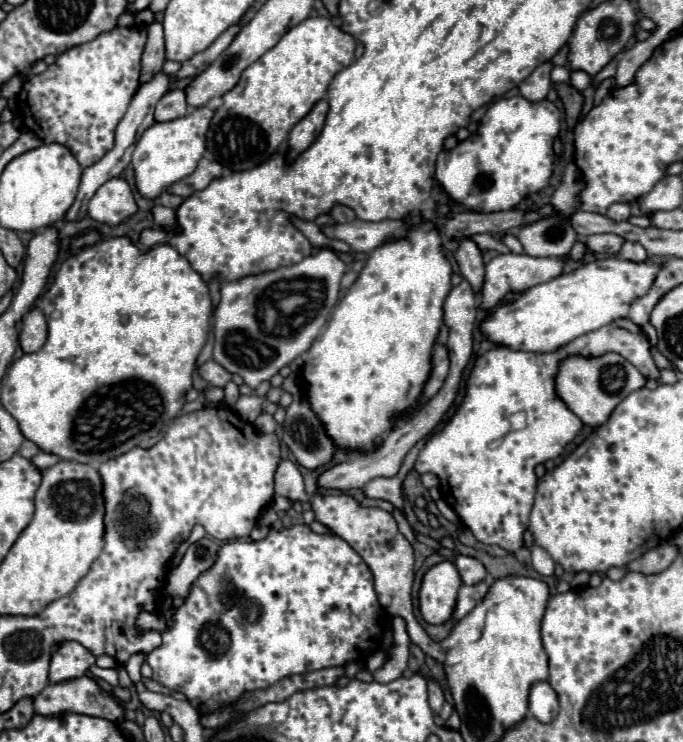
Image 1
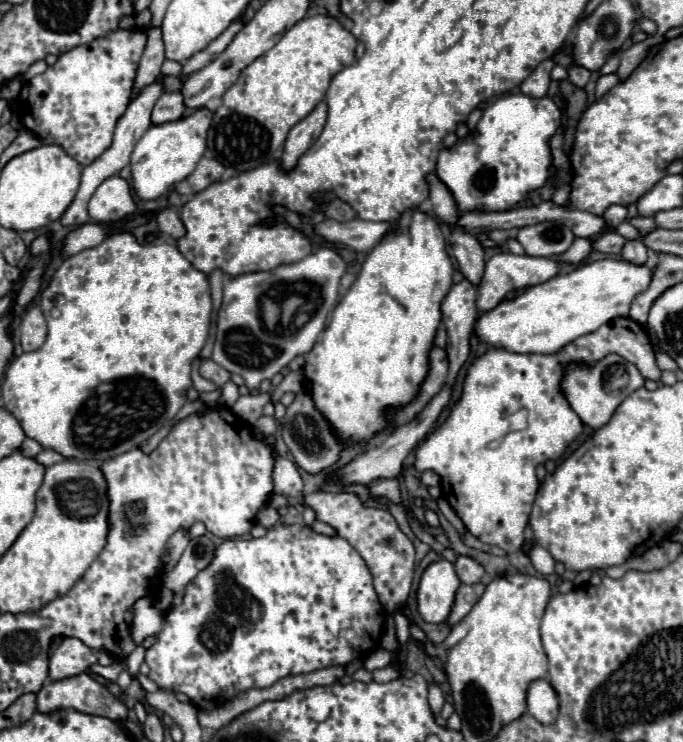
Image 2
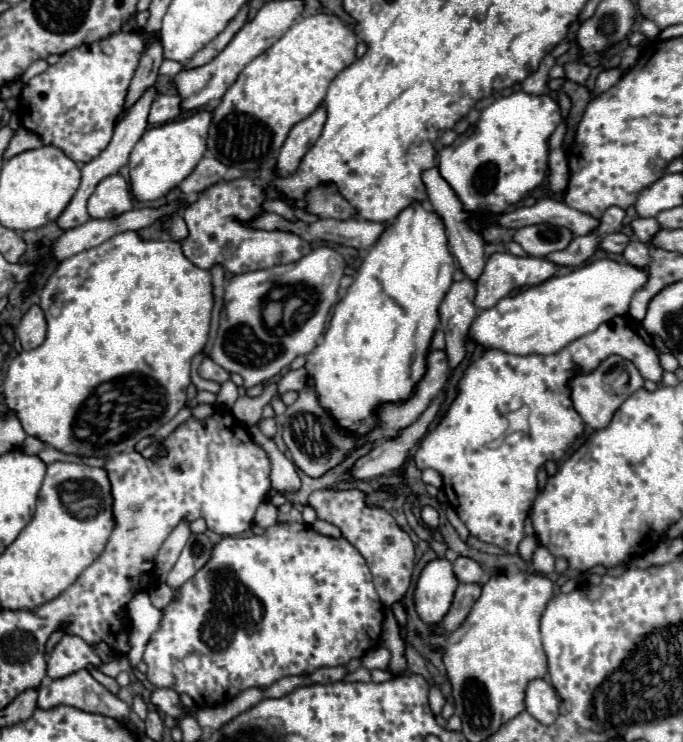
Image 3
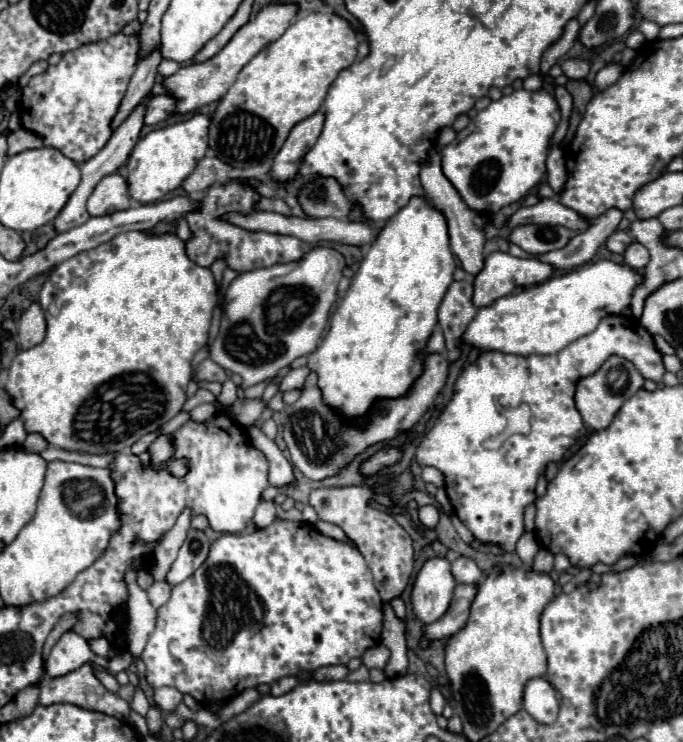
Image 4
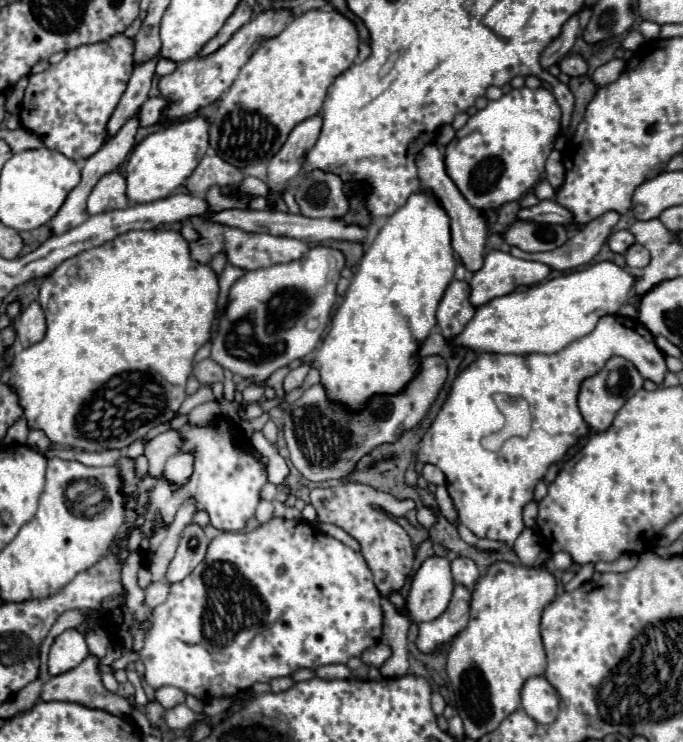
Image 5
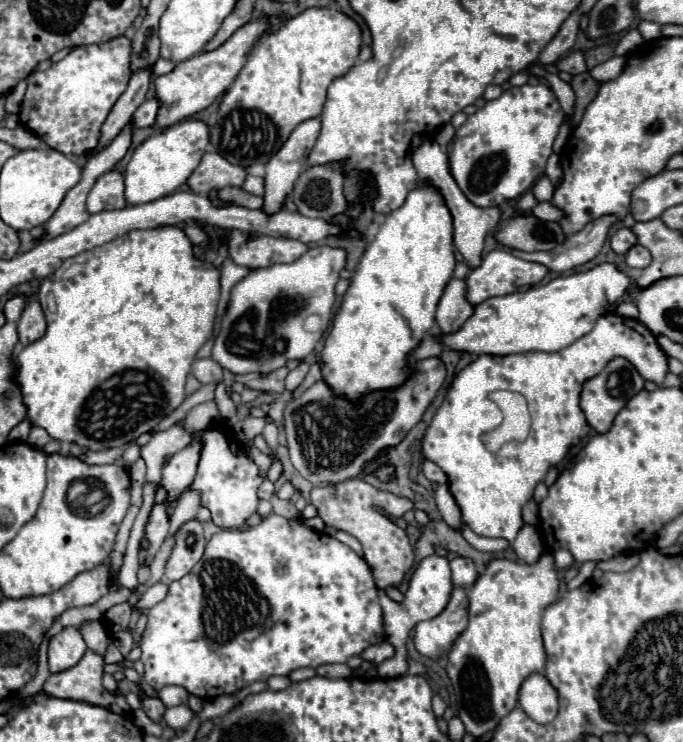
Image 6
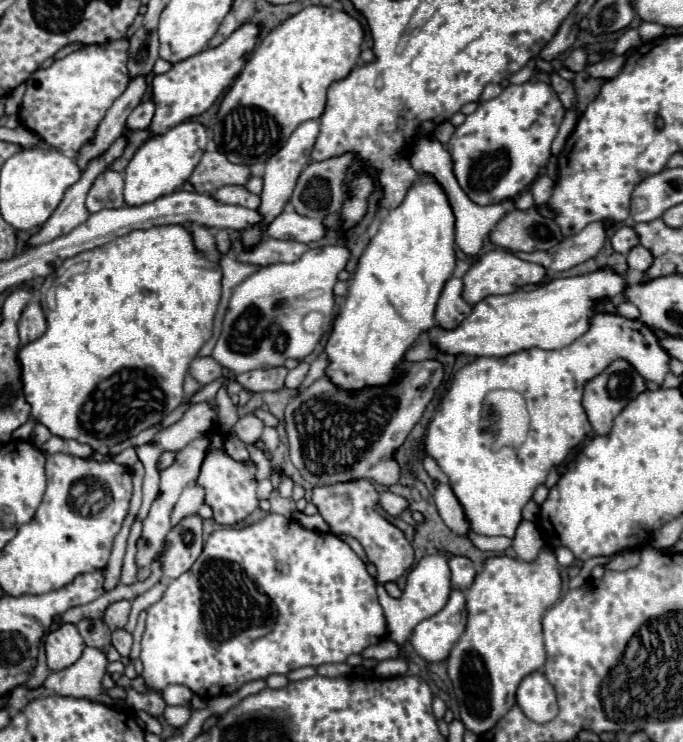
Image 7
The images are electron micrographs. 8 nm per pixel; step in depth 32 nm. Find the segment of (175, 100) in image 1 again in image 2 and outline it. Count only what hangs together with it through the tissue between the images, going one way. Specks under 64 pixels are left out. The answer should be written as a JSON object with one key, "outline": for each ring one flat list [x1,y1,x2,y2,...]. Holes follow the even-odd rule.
{"outline":[[172,92,172,94,162,94,158,98,158,102,152,108,152,124,164,124,164,122,172,122,182,118,186,112,184,108,184,98,180,92]]}

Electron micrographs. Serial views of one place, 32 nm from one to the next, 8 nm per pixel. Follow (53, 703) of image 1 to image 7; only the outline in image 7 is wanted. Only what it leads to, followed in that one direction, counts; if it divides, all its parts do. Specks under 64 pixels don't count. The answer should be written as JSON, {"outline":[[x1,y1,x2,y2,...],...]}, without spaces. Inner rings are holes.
{"outline":[[86,646,82,656,72,666,60,672,50,672,44,686,60,696,90,698,102,704,120,706,122,702,116,702,110,696,102,694,102,676,106,674,106,666,106,652,100,648]]}

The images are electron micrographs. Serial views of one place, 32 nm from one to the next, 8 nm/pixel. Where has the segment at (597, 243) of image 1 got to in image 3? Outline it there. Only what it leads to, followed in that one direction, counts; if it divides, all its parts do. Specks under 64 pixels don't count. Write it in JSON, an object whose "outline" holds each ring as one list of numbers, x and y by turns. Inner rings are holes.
{"outline":[[614,232,614,234,608,234,608,236,602,240,600,248,604,248,606,252,622,254,622,252,624,252,624,248,626,248,626,244,628,244,630,240,632,240,632,238,630,238,630,236,626,236,626,234,622,234,622,232]]}

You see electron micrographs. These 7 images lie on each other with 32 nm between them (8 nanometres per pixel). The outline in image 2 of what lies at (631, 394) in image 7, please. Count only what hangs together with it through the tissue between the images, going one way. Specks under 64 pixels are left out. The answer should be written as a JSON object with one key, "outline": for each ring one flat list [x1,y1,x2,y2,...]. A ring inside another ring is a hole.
{"outline":[[608,354,596,366,586,364,570,364,566,368,566,376,562,380,562,390,572,406,572,410,580,416,580,420,590,428,602,428,612,418,614,410,638,388,644,386,644,378,634,364,624,360,618,354]]}

